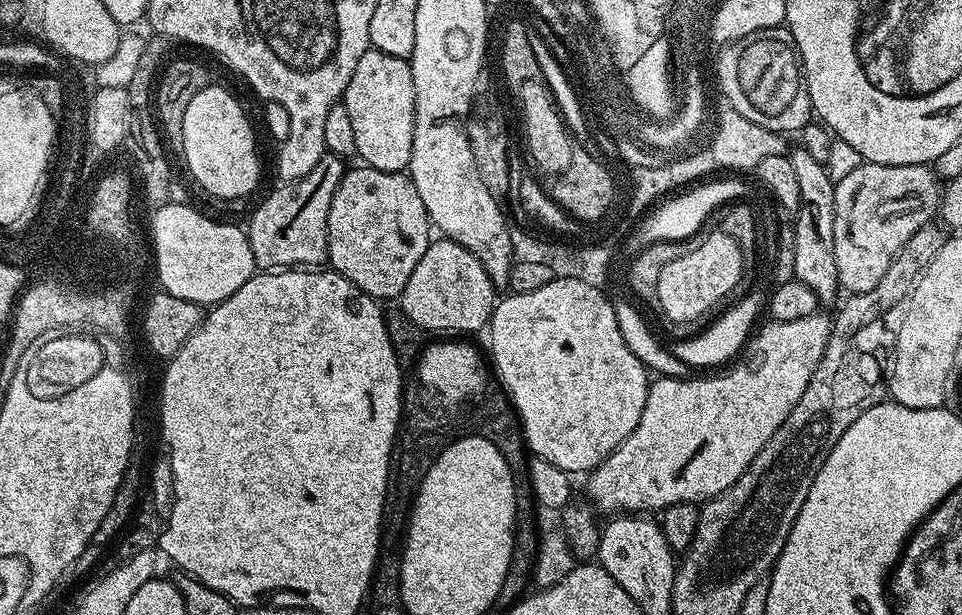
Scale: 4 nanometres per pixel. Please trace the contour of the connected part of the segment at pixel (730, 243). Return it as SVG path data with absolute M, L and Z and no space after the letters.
M709 232L702 245L689 247L683 258L666 262L658 274L658 308L676 324L700 320L723 296L728 296L746 275L742 262L742 249L730 234Z

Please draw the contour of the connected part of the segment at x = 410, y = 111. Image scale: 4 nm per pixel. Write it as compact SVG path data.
M375 50L362 54L353 76L350 77L350 86L346 86L342 103L350 114L351 125L354 126L355 155L364 159L361 161L374 170L404 172L414 146L414 78L411 63L405 57L382 54Z

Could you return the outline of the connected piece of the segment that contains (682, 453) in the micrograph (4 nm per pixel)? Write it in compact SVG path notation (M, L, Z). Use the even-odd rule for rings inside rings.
M820 310L806 318L794 318L794 322L769 319L767 323L759 325L759 328L761 327L760 333L758 333L758 328L755 335L749 339L739 359L727 369L729 372L725 376L704 374L701 375L704 376L701 380L694 380L695 378L680 379L661 375L649 383L648 393L646 394L646 406L642 410L642 418L638 418L638 426L634 426L632 433L601 464L592 469L587 477L587 480L589 479L588 493L586 493L587 499L601 513L604 511L608 512L607 514L656 514L665 508L674 506L675 503L699 505L703 501L713 500L718 494L722 494L730 486L734 486L734 482L738 482L738 478L750 466L750 462L754 462L754 458L762 450L762 446L766 446L766 442L770 442L770 438L774 438L778 426L782 426L782 422L786 422L786 418L790 418L790 410L794 410L794 406L798 406L798 397L806 394L806 386L810 386L810 378L826 350L828 335L832 333L832 320L829 317L824 317L823 311Z

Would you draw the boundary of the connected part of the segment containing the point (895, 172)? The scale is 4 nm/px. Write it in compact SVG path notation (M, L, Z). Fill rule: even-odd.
M861 162L858 170L846 174L846 178L835 181L834 222L832 223L832 245L834 262L838 266L839 287L845 293L855 294L874 290L882 282L882 274L890 262L910 242L918 229L937 215L942 199L942 184L935 171L926 164L869 164Z

